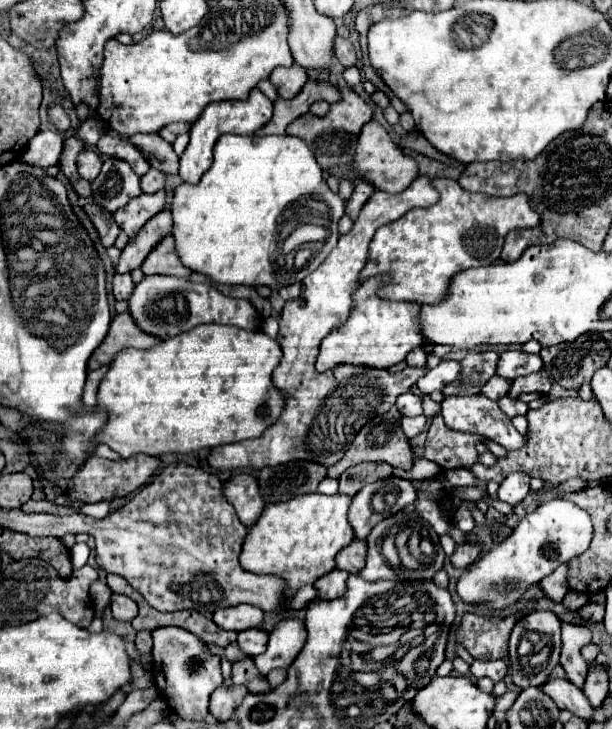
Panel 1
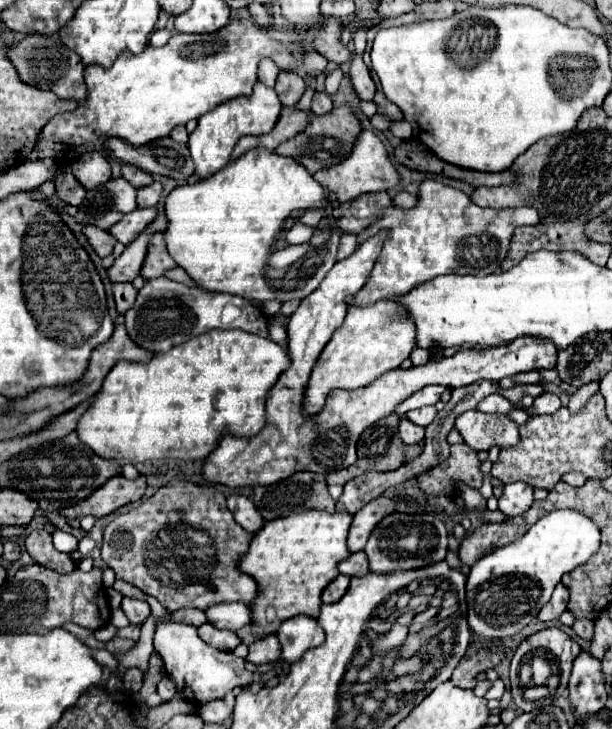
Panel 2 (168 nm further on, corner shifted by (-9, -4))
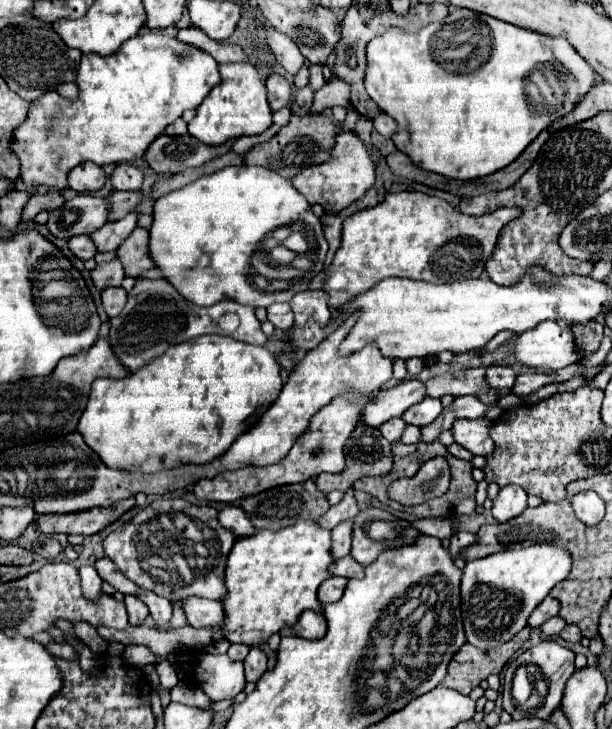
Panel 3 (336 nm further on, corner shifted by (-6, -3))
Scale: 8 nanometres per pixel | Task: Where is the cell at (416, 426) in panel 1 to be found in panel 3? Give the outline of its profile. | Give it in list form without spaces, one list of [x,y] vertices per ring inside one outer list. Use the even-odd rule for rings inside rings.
[[[392,418],[392,420],[388,420],[386,424],[378,426],[380,434],[382,434],[388,442],[396,442],[396,440],[400,440],[404,428],[406,428],[406,422],[404,422],[402,418]]]

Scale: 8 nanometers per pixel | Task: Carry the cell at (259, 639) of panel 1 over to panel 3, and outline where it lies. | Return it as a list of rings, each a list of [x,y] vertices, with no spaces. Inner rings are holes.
[[[254,646],[254,648],[250,650],[250,654],[246,656],[246,660],[244,660],[246,680],[252,682],[252,684],[256,684],[256,682],[260,680],[260,676],[266,672],[266,662],[268,662],[266,654],[264,654],[258,646]]]

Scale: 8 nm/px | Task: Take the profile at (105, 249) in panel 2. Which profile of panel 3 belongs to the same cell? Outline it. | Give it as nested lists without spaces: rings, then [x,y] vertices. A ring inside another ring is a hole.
[[[84,234],[70,238],[68,240],[68,248],[80,260],[90,260],[90,258],[96,256],[96,246],[94,246],[92,238],[90,236],[84,236]]]

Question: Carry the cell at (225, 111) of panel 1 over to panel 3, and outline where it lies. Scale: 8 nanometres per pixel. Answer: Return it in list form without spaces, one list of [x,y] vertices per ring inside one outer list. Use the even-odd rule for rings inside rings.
[[[248,62],[218,64],[218,68],[222,80],[196,108],[196,116],[188,124],[188,132],[200,142],[214,146],[236,136],[254,136],[268,130],[272,126],[272,110],[266,102],[266,86],[258,70]]]

